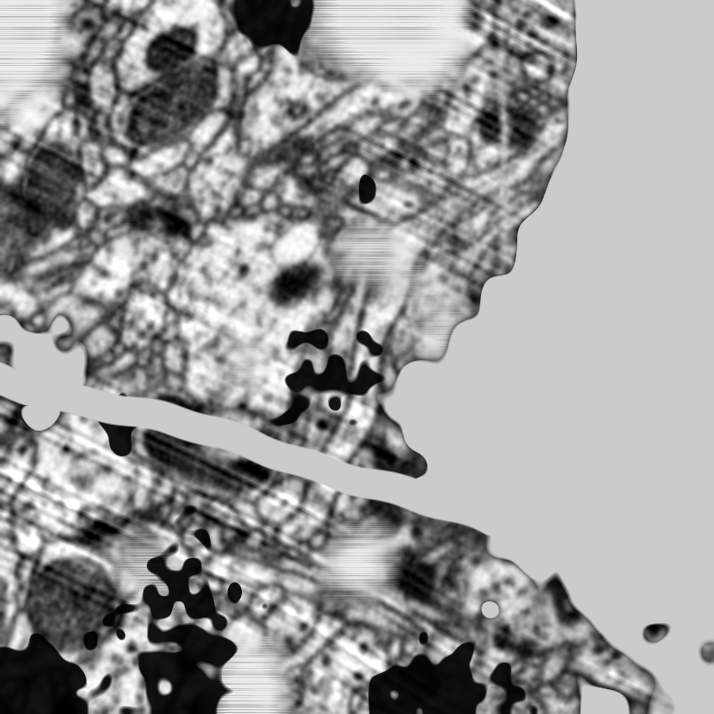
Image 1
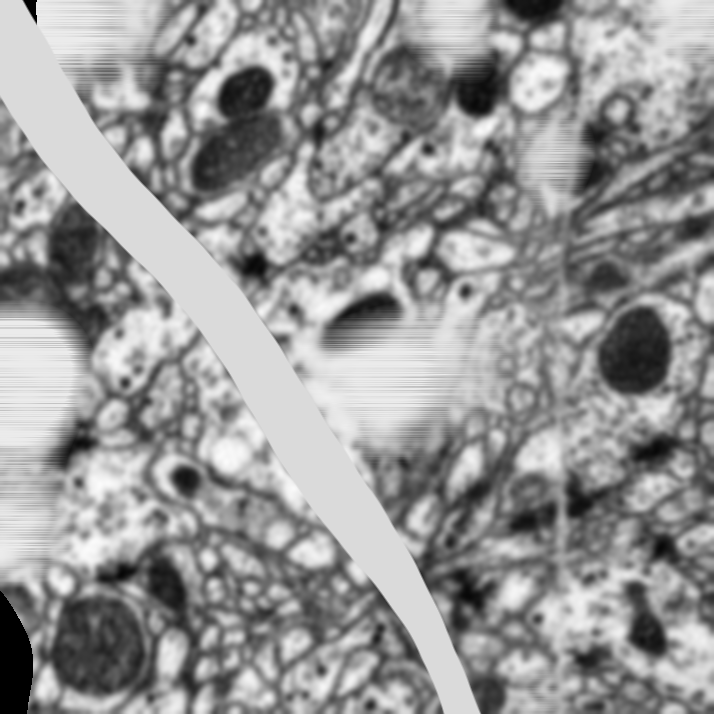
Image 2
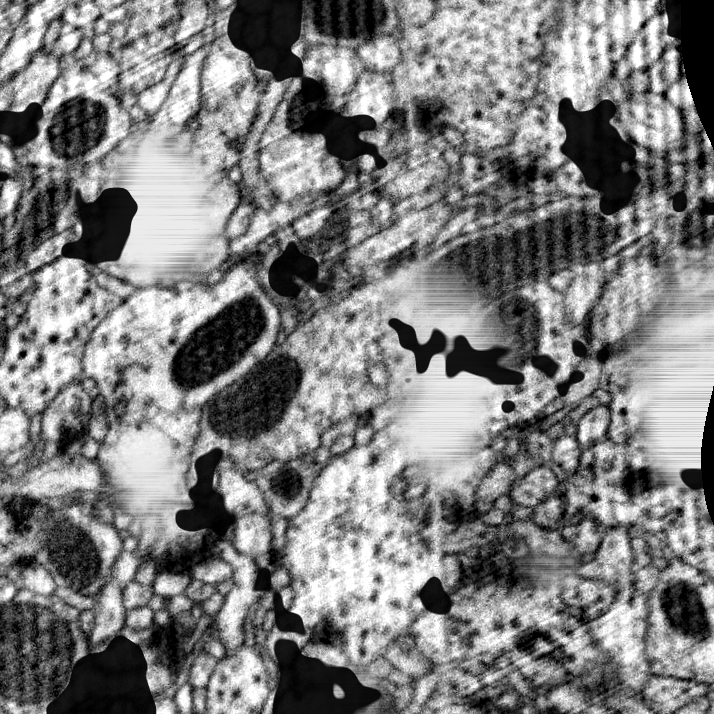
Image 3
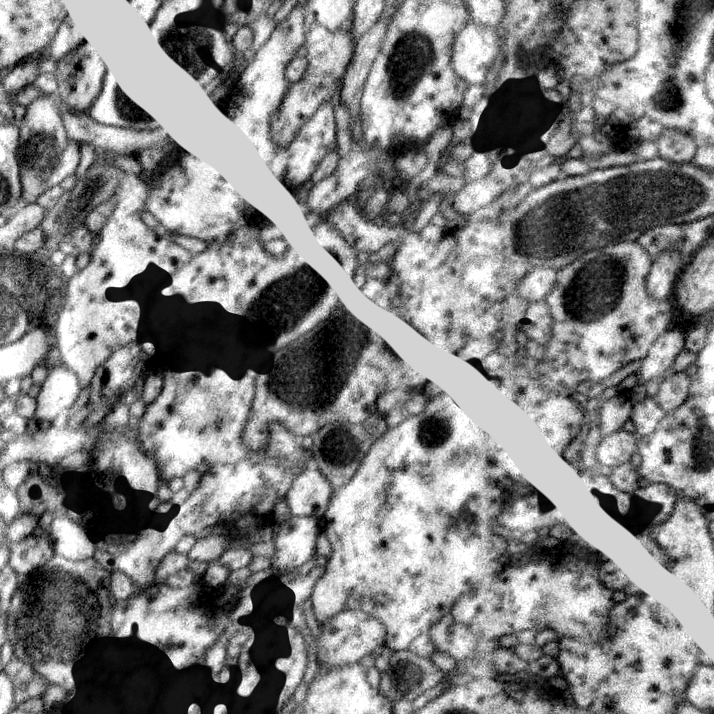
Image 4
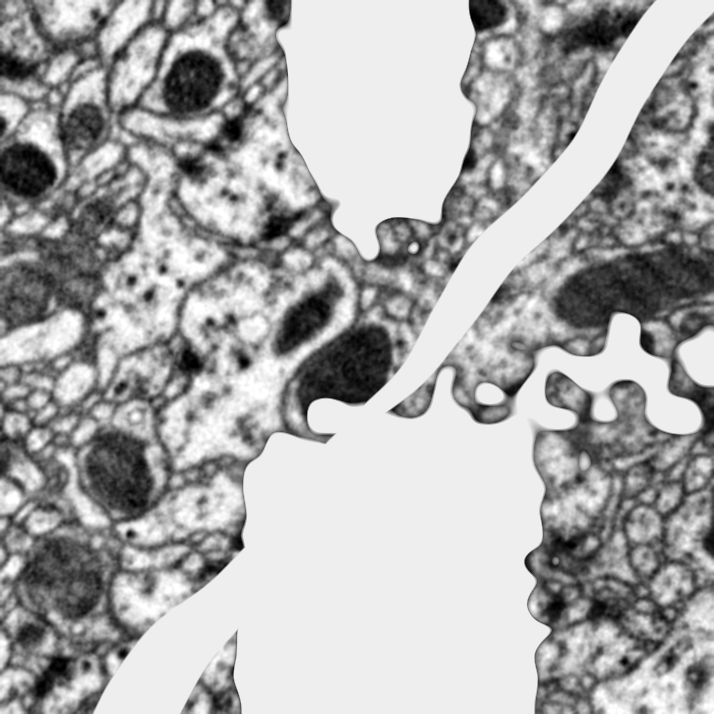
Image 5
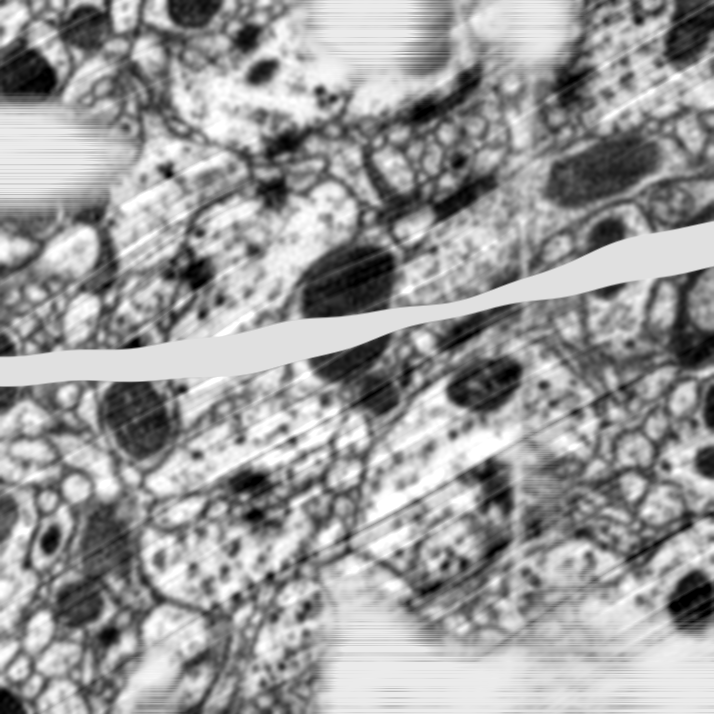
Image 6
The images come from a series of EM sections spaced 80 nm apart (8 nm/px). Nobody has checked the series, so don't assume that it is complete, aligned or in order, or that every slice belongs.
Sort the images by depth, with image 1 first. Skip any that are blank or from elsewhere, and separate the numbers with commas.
1, 2, 3, 4, 5, 6

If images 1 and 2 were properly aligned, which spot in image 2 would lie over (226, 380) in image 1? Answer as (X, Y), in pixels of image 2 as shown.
(244, 452)

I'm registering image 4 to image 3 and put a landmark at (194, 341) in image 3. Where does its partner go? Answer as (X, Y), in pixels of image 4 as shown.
(260, 298)

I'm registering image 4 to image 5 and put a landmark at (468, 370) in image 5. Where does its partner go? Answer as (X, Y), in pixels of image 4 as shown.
(438, 315)

